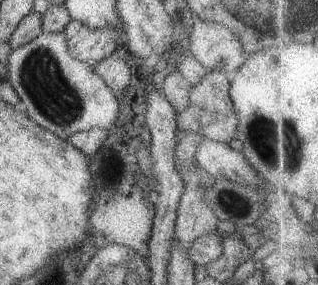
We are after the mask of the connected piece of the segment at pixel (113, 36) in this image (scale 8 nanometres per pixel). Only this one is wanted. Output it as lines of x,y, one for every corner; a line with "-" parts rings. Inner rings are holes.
70,20
62,31
68,53
79,62
94,67
116,49
120,35
116,28
93,30
76,20

